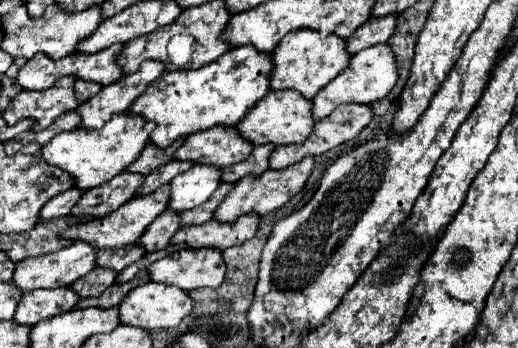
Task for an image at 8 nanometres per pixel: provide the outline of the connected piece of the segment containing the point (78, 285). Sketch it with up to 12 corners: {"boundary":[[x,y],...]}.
{"boundary":[[95,268],[69,288],[95,298],[115,282],[115,272]]}

